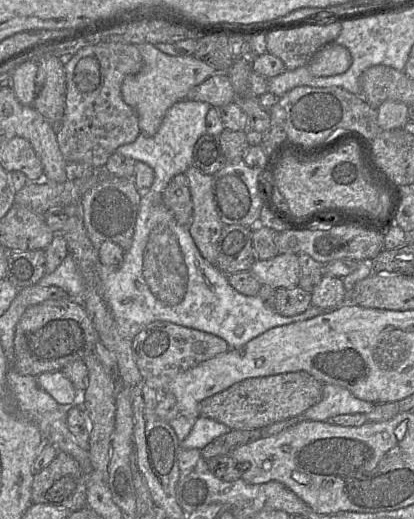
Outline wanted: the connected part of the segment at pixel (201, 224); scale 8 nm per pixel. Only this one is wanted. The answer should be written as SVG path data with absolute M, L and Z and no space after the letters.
M196 166L185 172L193 204L193 216L187 229L201 255L216 266L217 244L224 224L221 222L213 201L212 175L203 174Z

